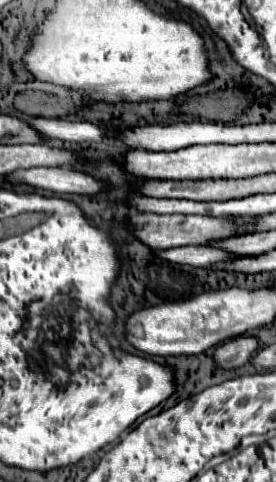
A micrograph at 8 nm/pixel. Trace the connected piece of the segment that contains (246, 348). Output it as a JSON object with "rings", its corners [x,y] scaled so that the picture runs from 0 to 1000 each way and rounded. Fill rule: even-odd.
{"rings":[[[851,699],[815,707],[779,728],[779,749],[808,766],[844,766],[880,757],[931,728],[931,699]]]}

